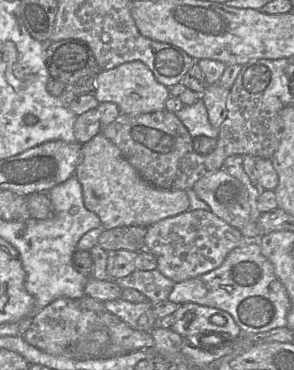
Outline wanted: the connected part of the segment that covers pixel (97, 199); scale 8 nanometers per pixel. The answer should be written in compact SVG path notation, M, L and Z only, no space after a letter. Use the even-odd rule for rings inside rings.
M101 132L82 145L75 174L82 186L85 207L99 217L104 229L131 225L148 227L189 210L186 190L165 190L146 182Z

